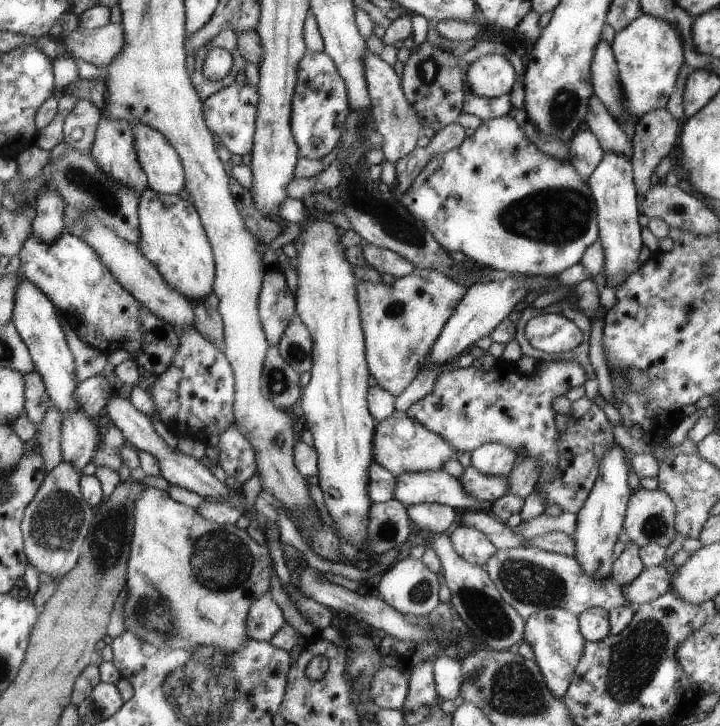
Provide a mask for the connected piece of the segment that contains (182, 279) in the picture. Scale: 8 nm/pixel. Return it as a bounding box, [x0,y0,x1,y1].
[136,187,214,300]

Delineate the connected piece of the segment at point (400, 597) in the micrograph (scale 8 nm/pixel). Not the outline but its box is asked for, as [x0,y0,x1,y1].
[378,557,442,617]

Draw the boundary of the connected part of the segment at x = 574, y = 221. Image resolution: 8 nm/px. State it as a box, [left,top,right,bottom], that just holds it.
[399,115,599,277]

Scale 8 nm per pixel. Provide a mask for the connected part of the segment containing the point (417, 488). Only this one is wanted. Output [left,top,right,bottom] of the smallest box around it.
[394,469,491,512]

